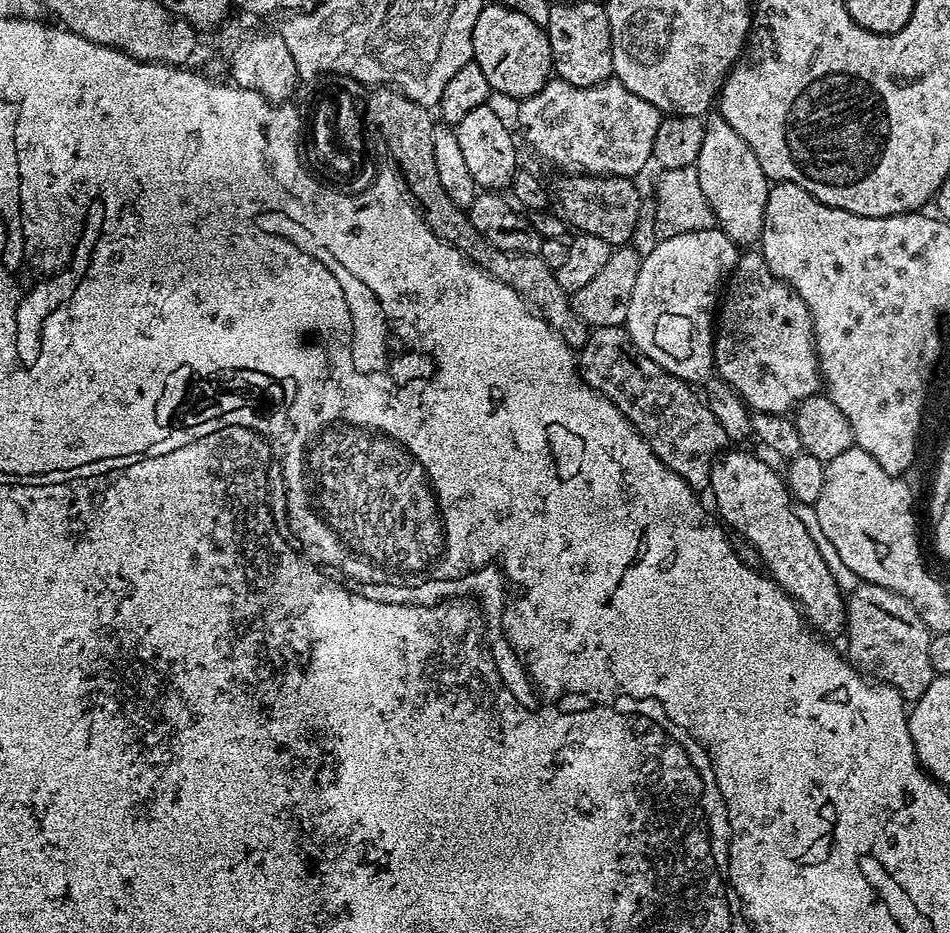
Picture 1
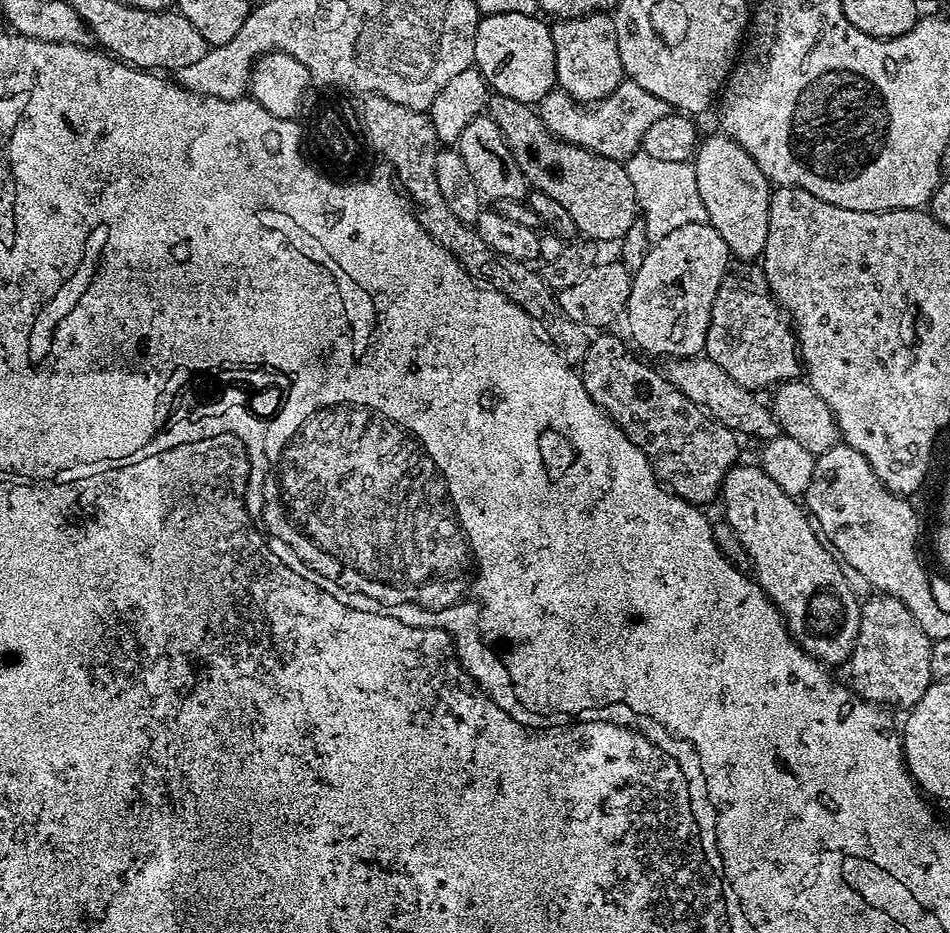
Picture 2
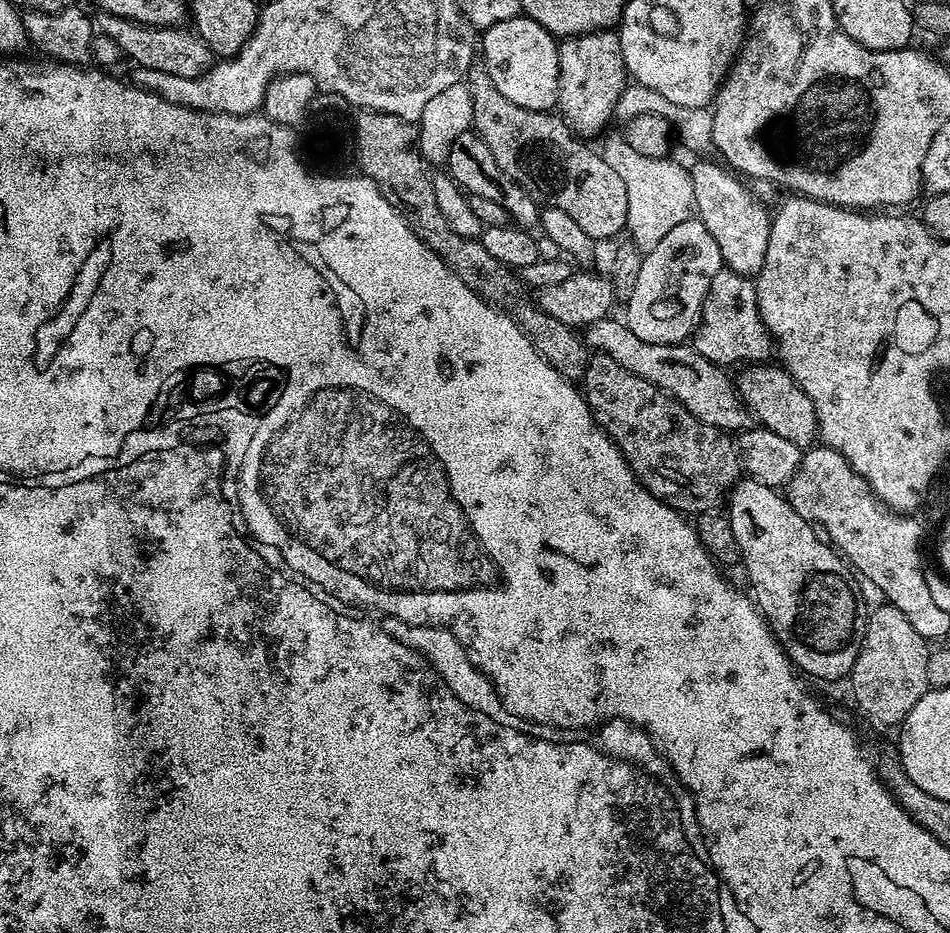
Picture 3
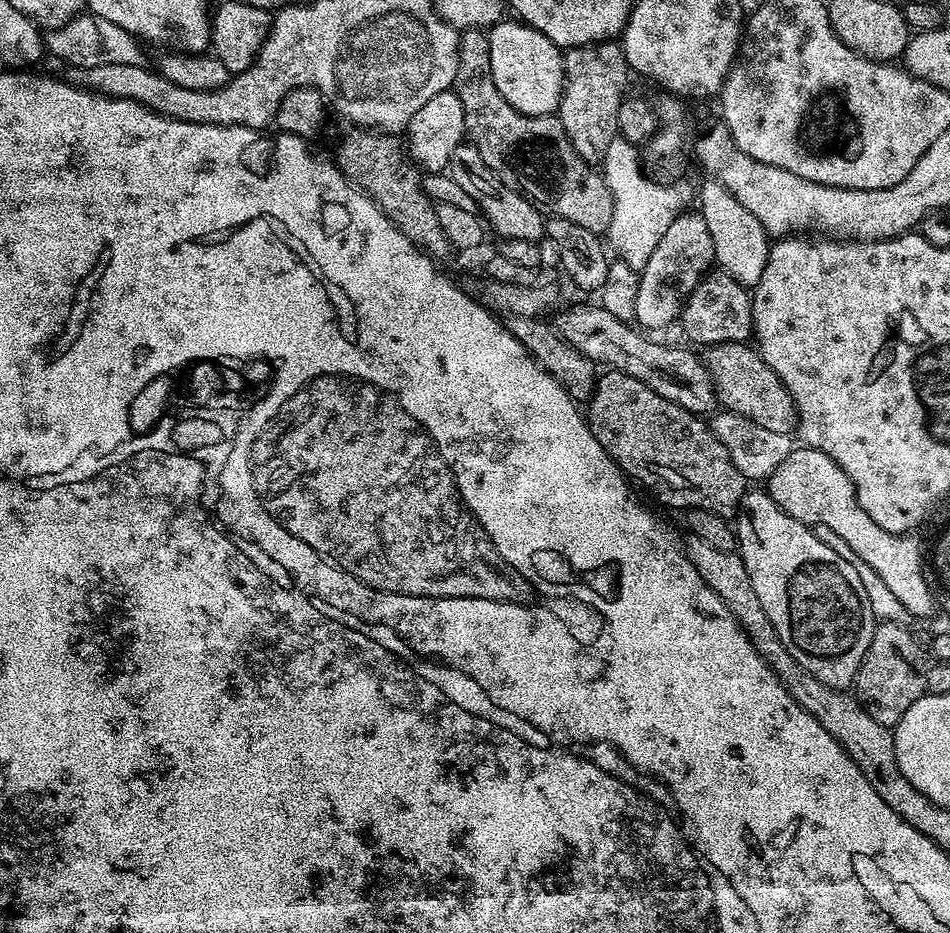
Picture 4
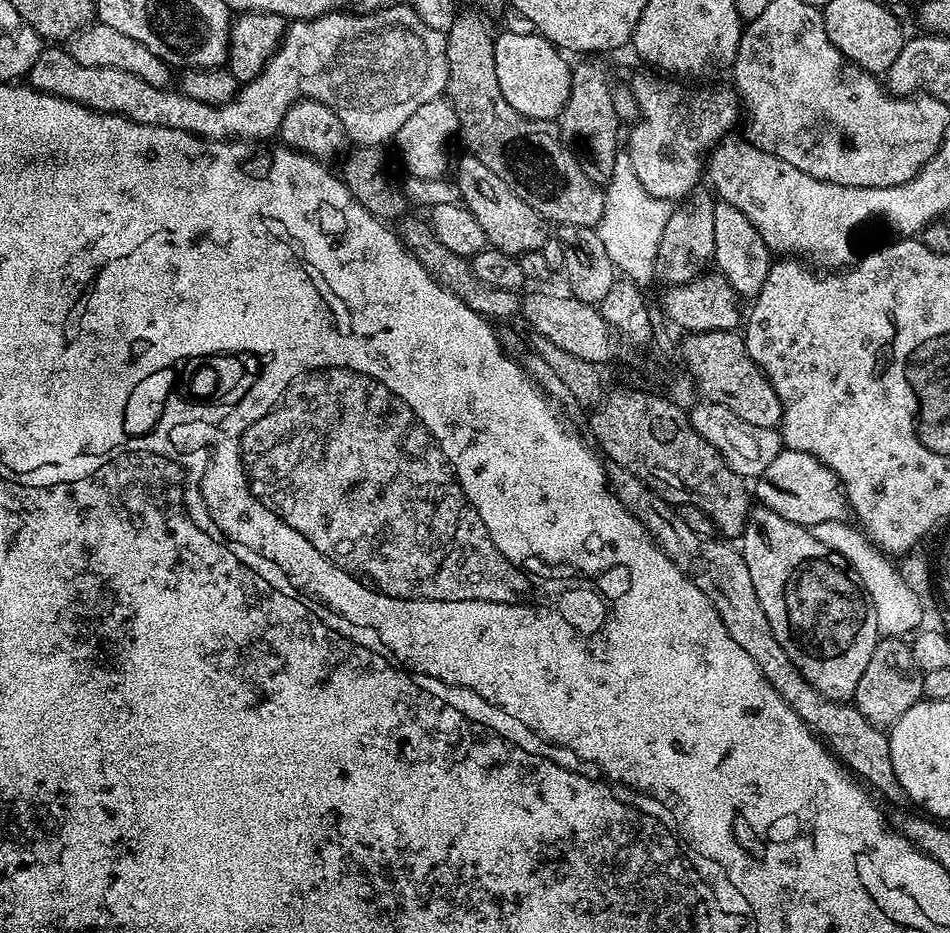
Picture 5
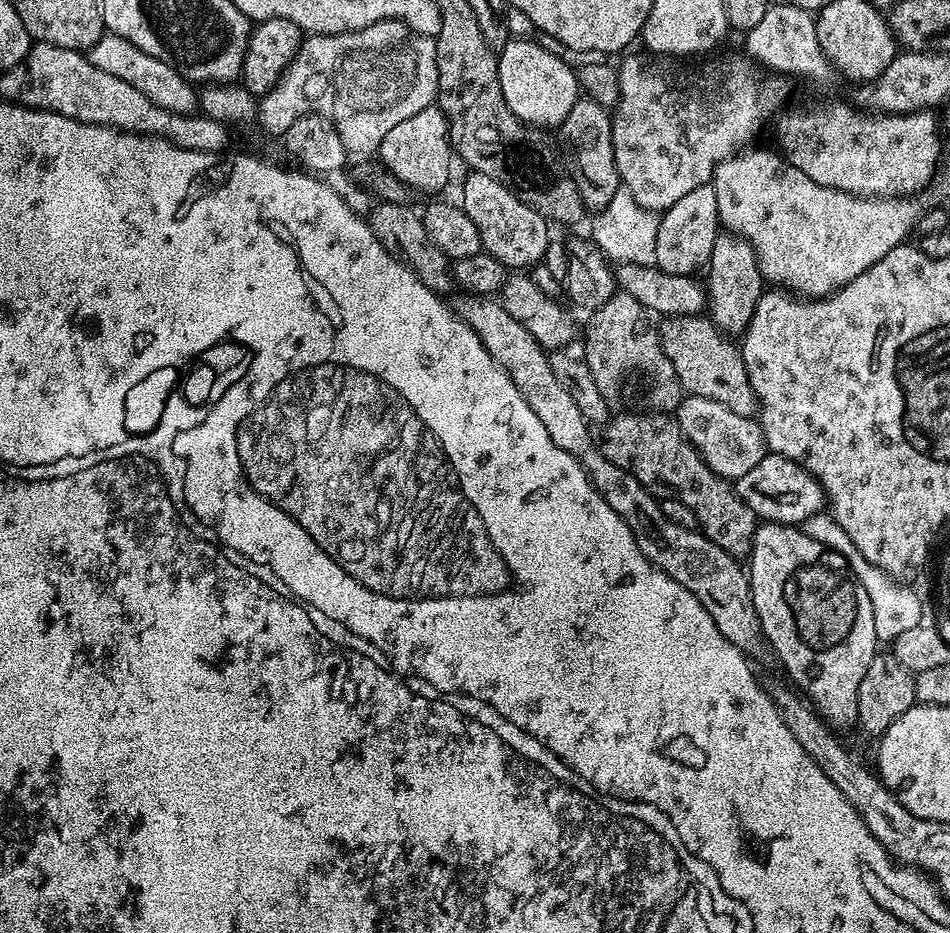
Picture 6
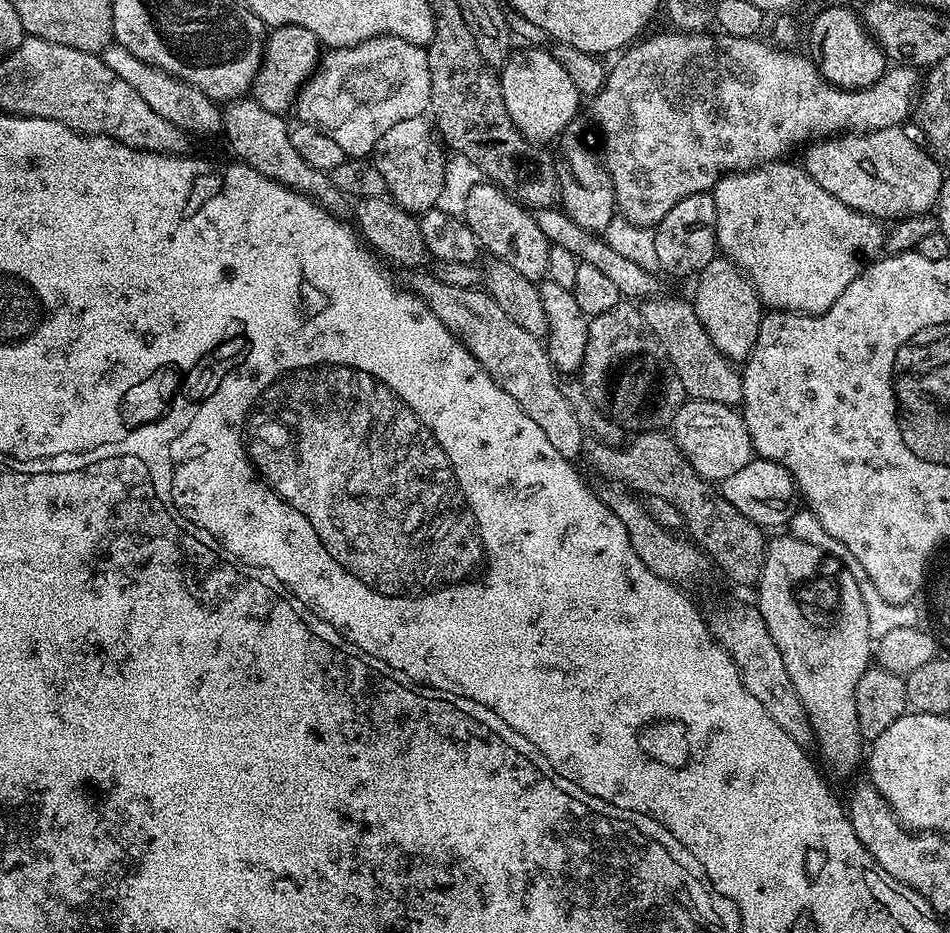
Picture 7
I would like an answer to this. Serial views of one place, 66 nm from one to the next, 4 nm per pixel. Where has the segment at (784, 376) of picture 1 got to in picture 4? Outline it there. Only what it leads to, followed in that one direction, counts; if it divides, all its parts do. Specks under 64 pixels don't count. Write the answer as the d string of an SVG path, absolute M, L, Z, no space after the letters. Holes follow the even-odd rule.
M719 270L709 271L684 301L684 310L680 313L678 324L684 327L693 345L711 346L730 342L743 344L752 336L752 297L749 289L734 282L730 274Z

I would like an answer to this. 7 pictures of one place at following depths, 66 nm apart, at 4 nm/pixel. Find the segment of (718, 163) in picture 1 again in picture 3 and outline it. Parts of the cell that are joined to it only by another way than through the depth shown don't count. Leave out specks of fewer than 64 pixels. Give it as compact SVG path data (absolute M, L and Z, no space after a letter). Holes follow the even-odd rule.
M704 160L691 165L696 199L695 215L710 230L724 259L724 267L743 276L755 277L766 262L766 242L770 242L770 212L756 201L756 196L743 184L741 177L723 163Z

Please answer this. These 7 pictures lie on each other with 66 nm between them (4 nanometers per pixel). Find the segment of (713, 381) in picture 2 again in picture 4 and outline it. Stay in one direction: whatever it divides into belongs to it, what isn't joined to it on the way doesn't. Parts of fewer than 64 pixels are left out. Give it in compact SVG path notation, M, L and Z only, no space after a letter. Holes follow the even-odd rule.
M576 304L566 309L554 320L554 327L562 339L570 342L574 350L586 354L593 364L605 364L605 369L630 374L630 378L646 382L654 394L682 406L687 412L705 414L708 411L711 413L712 407L717 407L716 387L712 385L708 367L699 355L691 352L691 347L675 348L672 344L659 344L639 327L619 320L601 306L591 308L588 304Z

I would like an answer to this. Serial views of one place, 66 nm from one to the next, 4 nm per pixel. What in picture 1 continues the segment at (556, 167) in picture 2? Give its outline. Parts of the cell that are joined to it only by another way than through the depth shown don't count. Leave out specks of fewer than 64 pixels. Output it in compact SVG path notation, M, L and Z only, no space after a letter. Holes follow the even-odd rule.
M568 174L565 180L554 188L554 196L560 199L559 211L577 233L602 238L611 246L629 243L637 225L638 208L642 192L635 188L626 176L594 176L591 174Z

